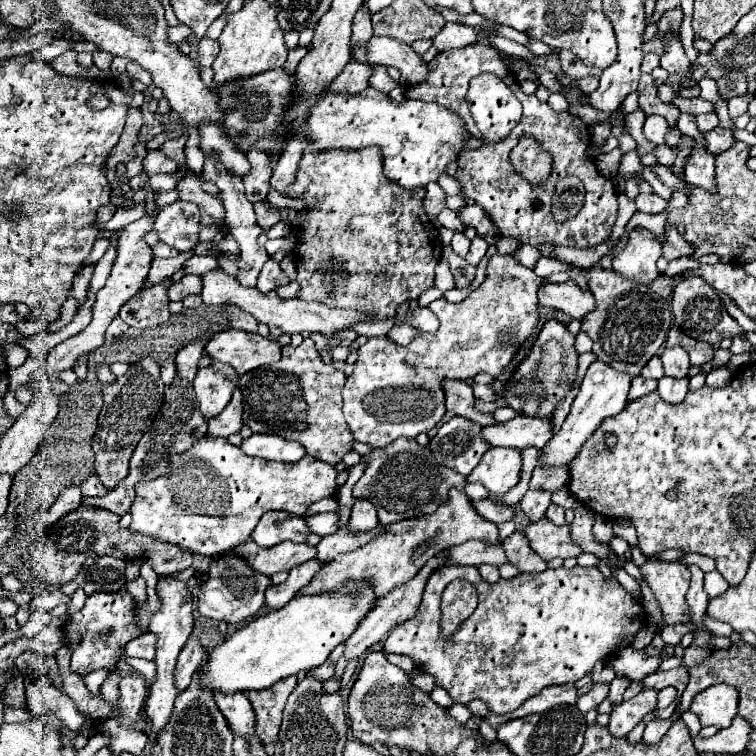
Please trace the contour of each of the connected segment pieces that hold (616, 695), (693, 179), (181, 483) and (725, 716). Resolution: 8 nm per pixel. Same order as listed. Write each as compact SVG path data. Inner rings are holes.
M614 679L612 683L610 683L610 699L614 701L614 703L620 703L622 701L622 693L626 691L626 687L630 685L630 679Z
M686 135L682 136L690 139L694 145L690 155L688 155L686 183L698 185L704 191L716 191L716 173L714 173L716 155L710 155L696 139Z
M204 437L196 441L188 451L172 455L168 471L156 481L142 481L136 485L136 499L132 503L132 531L158 537L162 541L180 545L192 553L216 557L228 549L238 547L250 539L252 529L266 511L288 511L304 517L308 507L324 497L332 497L336 491L336 469L328 463L304 455L298 463L272 463L244 455L242 449L230 445L226 439Z
M724 683L712 685L696 695L690 711L700 717L702 725L716 725L724 729L738 715L738 691Z

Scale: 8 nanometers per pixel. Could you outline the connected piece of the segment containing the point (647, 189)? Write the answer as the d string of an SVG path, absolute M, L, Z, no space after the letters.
M636 173L636 175L632 175L632 177L636 177L638 183L640 183L640 195L636 197L636 207L638 207L638 211L642 211L642 213L652 213L652 215L654 215L654 213L662 213L662 211L666 209L666 201L654 193L654 189L644 181L642 173Z

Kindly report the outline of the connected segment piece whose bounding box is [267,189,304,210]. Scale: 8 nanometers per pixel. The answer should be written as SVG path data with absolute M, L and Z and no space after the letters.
M271 189L267 195L267 200L274 206L279 208L292 208L302 210L304 208L304 201L297 198L288 198L281 195L278 191Z

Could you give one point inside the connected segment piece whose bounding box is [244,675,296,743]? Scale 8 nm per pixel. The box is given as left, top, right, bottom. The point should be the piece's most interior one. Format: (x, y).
(268, 705)

